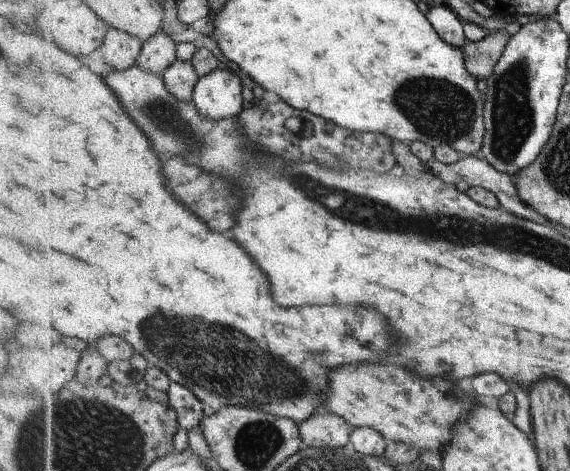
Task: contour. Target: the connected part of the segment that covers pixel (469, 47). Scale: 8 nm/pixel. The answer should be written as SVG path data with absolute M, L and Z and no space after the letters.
M505 29L487 32L486 36L477 42L468 41L463 46L467 56L467 68L478 80L487 79L502 56L510 34Z

